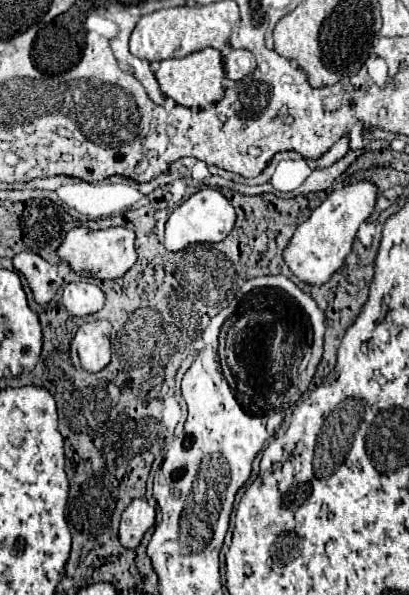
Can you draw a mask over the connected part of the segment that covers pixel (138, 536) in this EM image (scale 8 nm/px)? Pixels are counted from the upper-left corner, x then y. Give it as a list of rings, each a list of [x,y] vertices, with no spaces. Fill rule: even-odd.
[[[134,499],[120,521],[120,543],[126,549],[136,549],[144,537],[144,533],[154,525],[154,509],[146,503],[146,499]]]

